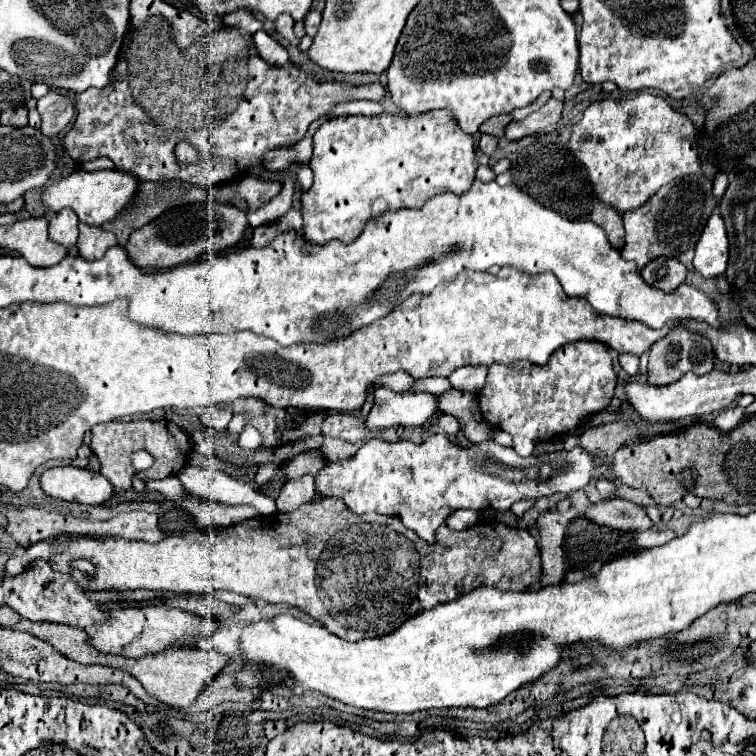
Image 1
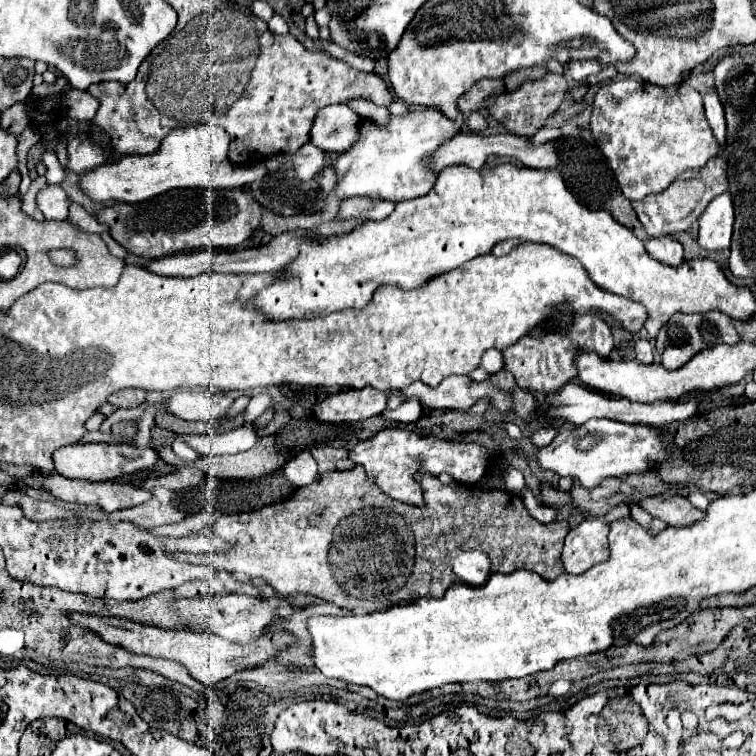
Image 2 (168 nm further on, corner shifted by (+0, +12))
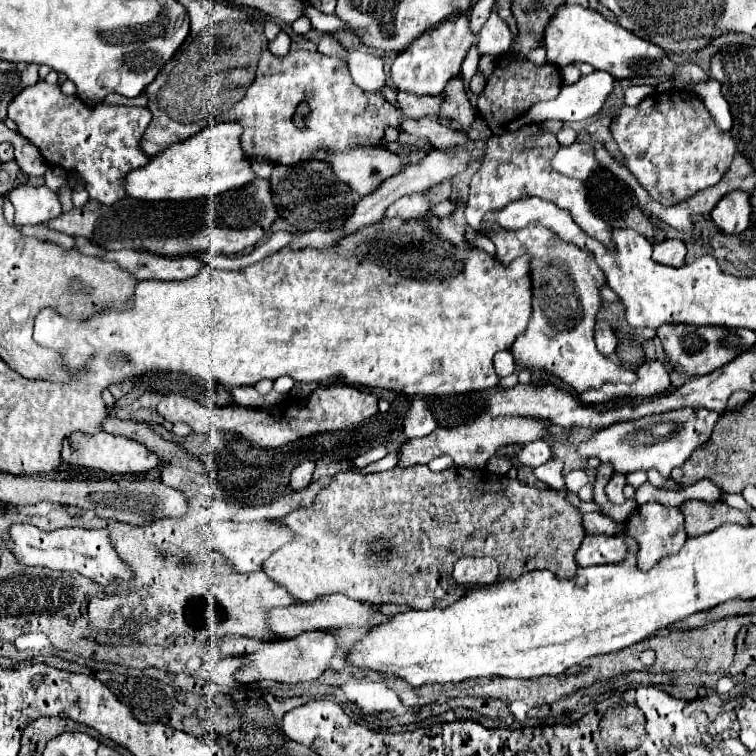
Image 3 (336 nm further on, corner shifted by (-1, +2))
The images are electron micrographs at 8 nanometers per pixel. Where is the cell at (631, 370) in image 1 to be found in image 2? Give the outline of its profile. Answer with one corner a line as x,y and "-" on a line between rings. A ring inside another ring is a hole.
639,340
635,346
635,352
637,352
637,358
641,364
653,364
655,352
653,352
653,346
649,340

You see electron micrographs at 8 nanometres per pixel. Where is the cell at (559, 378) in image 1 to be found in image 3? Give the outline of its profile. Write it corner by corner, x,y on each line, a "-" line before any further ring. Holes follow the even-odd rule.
598,320
596,326
594,326
594,342
596,342
596,348
600,354
604,356
610,356
614,350
616,350
616,336
610,328
610,324
606,320

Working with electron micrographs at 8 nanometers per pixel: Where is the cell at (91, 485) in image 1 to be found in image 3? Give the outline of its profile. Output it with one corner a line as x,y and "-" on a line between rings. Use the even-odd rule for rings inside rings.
98,432
94,436
72,434
72,438
64,444
62,460
68,466
78,468
78,470
86,468
86,470
104,472
104,474
142,474
142,472
148,472
160,464
160,460
154,454
150,454
142,444
122,438
122,436
108,434
108,432

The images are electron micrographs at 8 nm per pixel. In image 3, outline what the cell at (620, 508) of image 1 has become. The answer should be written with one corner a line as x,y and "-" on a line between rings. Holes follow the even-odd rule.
684,500
680,504
680,512
684,514
688,536
712,532
718,526
728,524
728,522
748,524
748,518
744,514
728,508
722,502
710,502
708,504
708,502
700,502
700,500

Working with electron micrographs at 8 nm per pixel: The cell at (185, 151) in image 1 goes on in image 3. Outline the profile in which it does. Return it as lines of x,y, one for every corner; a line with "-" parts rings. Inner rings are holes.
218,122
200,130
196,136
184,142
172,144
168,150
160,152
158,156
152,156
146,166
126,174
126,196
144,202
194,200
202,196
222,194
224,190
234,190
246,186
248,182
254,182
258,176
242,154
238,140
240,134
242,128
238,122

